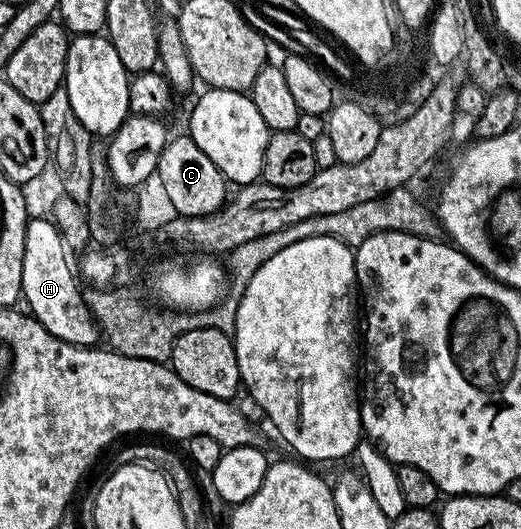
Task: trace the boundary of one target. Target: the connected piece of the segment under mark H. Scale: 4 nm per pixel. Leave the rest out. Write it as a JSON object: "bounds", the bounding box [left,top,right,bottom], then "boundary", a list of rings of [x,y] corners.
{"bounds":[22,217,102,347],"boundary":[[[29,217],[25,256],[22,258],[22,302],[29,306],[27,309],[31,317],[37,318],[46,332],[58,336],[58,340],[75,346],[95,347],[102,338],[100,328],[96,325],[96,316],[91,305],[85,299],[84,302],[80,299],[81,283],[73,263],[72,266],[68,263],[68,257],[70,254],[64,245],[64,238],[51,217]]]}

